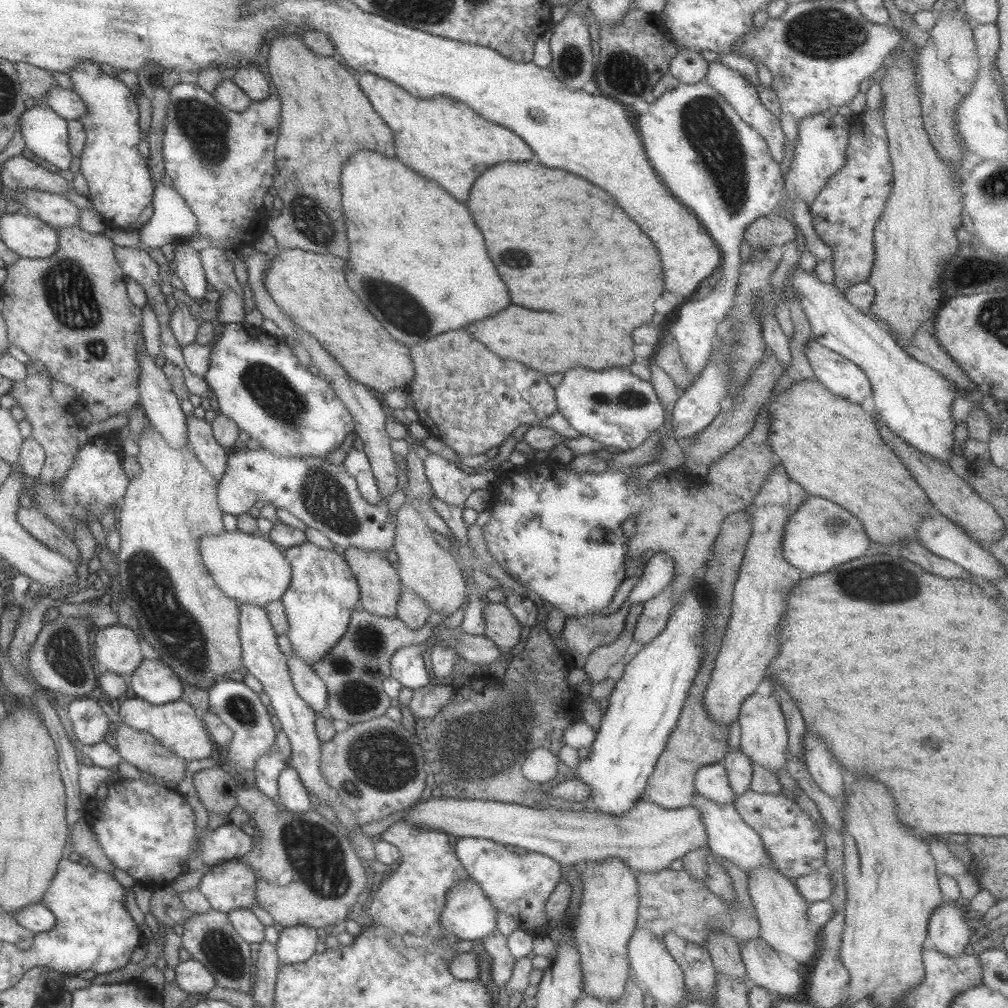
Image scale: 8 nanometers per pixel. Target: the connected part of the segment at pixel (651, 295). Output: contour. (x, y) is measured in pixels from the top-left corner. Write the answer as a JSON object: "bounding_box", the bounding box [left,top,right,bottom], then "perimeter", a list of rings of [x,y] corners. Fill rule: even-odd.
{"bounding_box":[466,161,664,374],"perimeter":[[[530,161],[522,164],[496,164],[478,176],[466,206],[486,238],[488,256],[492,258],[498,274],[508,286],[510,302],[532,310],[562,312],[562,314],[570,312],[570,314],[576,314],[578,318],[584,318],[580,320],[584,322],[584,336],[578,336],[578,340],[588,340],[588,342],[576,342],[576,338],[552,340],[552,344],[556,346],[550,346],[550,340],[548,340],[548,346],[542,346],[544,342],[540,340],[494,340],[494,338],[482,338],[478,334],[472,334],[476,340],[486,344],[494,354],[502,358],[518,360],[528,368],[534,368],[544,374],[564,372],[570,366],[586,366],[594,370],[612,368],[612,366],[628,368],[634,362],[634,352],[632,352],[634,342],[630,338],[630,332],[654,316],[652,302],[664,292],[664,274],[662,274],[662,264],[660,264],[656,246],[638,228],[638,224],[634,224],[634,220],[626,216],[626,212],[618,206],[618,202],[608,192],[566,170],[554,170]],[[592,322],[596,322],[598,332],[588,334],[586,326],[590,326]],[[560,342],[578,346],[580,350],[578,356],[568,356],[568,358],[560,356]]]}

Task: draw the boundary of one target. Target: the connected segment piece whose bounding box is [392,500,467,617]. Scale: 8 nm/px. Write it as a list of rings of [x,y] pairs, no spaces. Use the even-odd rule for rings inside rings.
[[[406,500],[395,515],[394,544],[392,548],[399,556],[399,574],[402,584],[410,587],[423,601],[430,606],[430,612],[441,612],[444,616],[452,616],[464,604],[466,581],[462,578],[462,571],[455,556],[435,540],[435,532],[427,525],[426,519],[419,514]]]

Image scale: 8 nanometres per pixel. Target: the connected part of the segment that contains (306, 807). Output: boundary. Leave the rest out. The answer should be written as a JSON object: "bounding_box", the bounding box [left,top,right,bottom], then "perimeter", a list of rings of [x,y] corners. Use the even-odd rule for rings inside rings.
{"bounding_box":[278,767,312,813],"perimeter":[[[284,767],[278,777],[278,784],[279,795],[287,811],[301,813],[312,810],[306,787],[302,784],[296,769]]]}

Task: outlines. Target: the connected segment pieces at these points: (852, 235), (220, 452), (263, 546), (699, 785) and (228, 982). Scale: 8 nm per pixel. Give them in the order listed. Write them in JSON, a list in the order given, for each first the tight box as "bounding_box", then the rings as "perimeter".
[{"bounding_box":[810,103,893,292],"perimeter":[[[883,103],[879,109],[851,116],[846,162],[830,176],[826,186],[810,205],[813,227],[832,249],[834,284],[842,292],[851,284],[867,282],[874,268],[874,231],[892,193],[893,168],[884,128]]]},{"bounding_box":[186,416,228,481],"perimeter":[[[190,416],[187,418],[186,426],[187,441],[191,445],[191,450],[218,481],[226,470],[228,451],[218,444],[211,423],[205,419]]]},{"bounding_box":[199,529,291,607],"perimeter":[[[236,529],[200,537],[199,550],[212,578],[222,592],[239,606],[266,607],[281,600],[291,583],[291,564],[274,541],[261,534]]]},{"bounding_box":[695,762,736,804],"perimeter":[[[722,762],[698,769],[695,776],[695,790],[696,794],[722,804],[734,804],[736,798]]]},{"bounding_box":[181,909,255,993],"perimeter":[[[211,909],[210,912],[193,914],[182,924],[184,932],[181,936],[182,947],[189,953],[192,959],[201,962],[215,976],[217,985],[226,989],[240,990],[250,993],[253,989],[252,966],[255,962],[252,959],[251,949],[232,926],[227,913]]]}]

